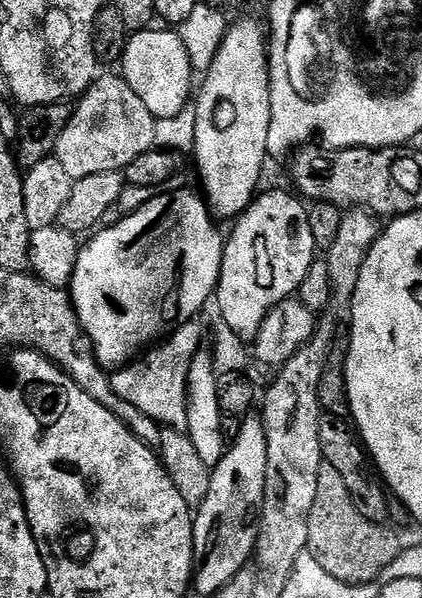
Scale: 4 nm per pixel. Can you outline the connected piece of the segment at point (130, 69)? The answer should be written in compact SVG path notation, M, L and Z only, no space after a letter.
M148 28L132 33L121 59L121 76L141 96L145 108L155 119L177 116L192 101L191 76L193 69L189 52L180 35L171 28Z

